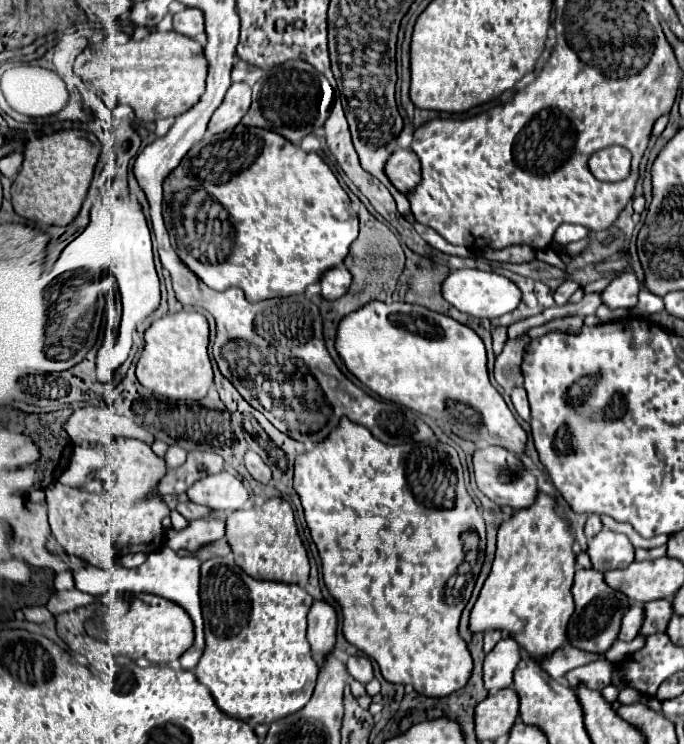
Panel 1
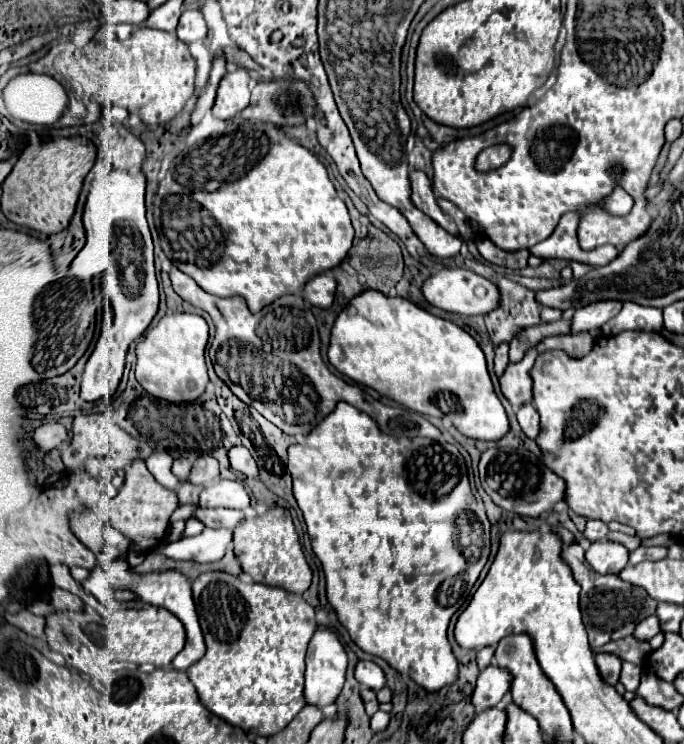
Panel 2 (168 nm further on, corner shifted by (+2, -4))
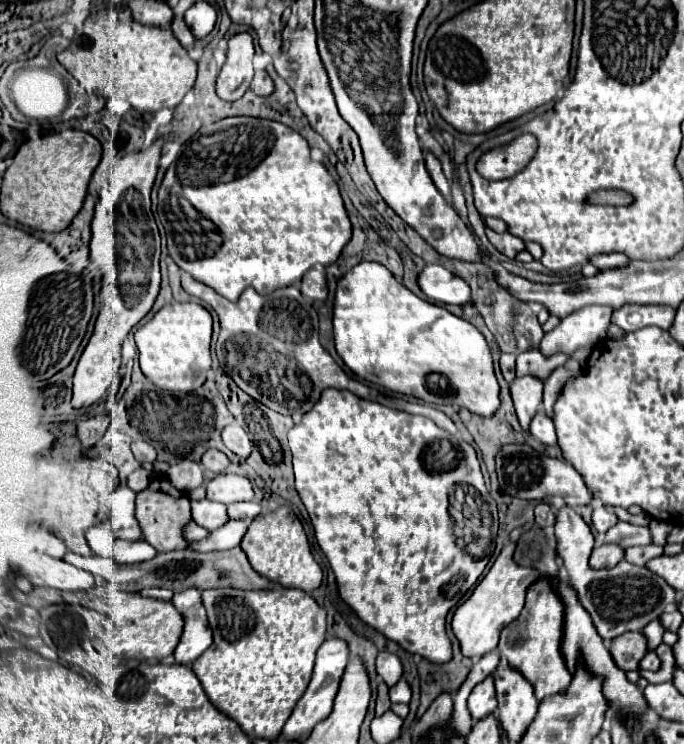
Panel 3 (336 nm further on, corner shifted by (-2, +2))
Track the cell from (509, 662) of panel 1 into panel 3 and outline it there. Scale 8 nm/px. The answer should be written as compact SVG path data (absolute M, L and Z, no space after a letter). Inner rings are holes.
M486 677L482 683L478 683L470 697L468 697L468 711L474 721L484 719L486 715L496 711L496 691L492 689L492 677Z

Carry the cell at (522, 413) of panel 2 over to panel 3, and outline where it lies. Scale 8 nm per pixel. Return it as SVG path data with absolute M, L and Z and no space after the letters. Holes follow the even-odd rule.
M540 413L540 417L536 417L536 421L532 421L532 435L538 437L544 445L556 445L554 423L544 413Z

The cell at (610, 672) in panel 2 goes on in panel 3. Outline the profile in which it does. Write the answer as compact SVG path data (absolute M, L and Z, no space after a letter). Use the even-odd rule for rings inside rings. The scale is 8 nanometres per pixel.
M628 631L616 637L610 653L622 671L636 671L640 659L648 653L648 639L642 631Z

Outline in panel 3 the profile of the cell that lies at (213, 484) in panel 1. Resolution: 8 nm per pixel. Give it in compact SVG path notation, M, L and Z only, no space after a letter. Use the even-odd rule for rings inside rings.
M222 473L216 475L214 479L208 481L206 485L208 499L220 501L220 503L236 503L236 501L252 501L254 499L254 489L252 483L246 477L232 475L232 473Z

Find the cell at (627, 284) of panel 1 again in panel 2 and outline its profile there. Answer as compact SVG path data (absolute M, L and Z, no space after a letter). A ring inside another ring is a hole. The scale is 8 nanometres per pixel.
M614 299L584 305L574 313L572 331L588 331L588 329L594 329L594 327L602 327L620 309L622 309L622 301L614 301Z

